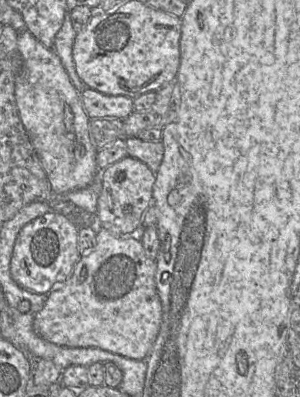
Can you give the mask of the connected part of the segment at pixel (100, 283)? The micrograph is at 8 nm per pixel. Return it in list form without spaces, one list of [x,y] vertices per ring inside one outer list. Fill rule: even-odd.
[[[96,216],[94,217],[94,223],[97,228],[97,233],[96,233],[96,237],[95,237],[95,246],[88,253],[81,255],[80,258],[78,259],[78,261],[76,262],[73,270],[68,275],[68,277],[65,279],[65,281],[63,283],[61,283],[60,285],[56,286],[55,288],[53,288],[47,294],[47,298],[46,298],[46,301],[45,301],[43,307],[36,313],[36,315],[34,317],[33,330],[40,337],[46,339],[49,342],[55,343],[57,345],[69,346],[69,347],[95,347],[95,348],[100,348],[102,350],[109,351],[111,353],[118,354],[118,355],[121,355],[121,356],[124,356],[127,358],[136,359],[136,360],[146,360],[146,358],[155,342],[155,339],[159,333],[161,320],[162,320],[162,305],[161,305],[161,300],[160,300],[158,292],[157,292],[156,281],[155,281],[155,275],[156,275],[156,270],[157,270],[156,261],[147,257],[147,255],[145,254],[143,245],[142,245],[141,241],[139,240],[138,235],[118,236],[118,235],[113,234],[112,232],[110,232],[107,229],[98,228],[97,223],[96,223]]]

